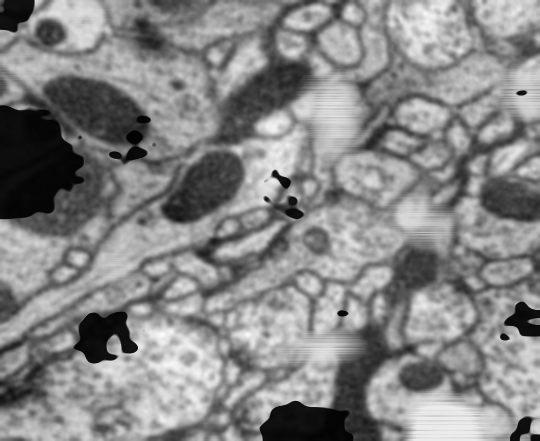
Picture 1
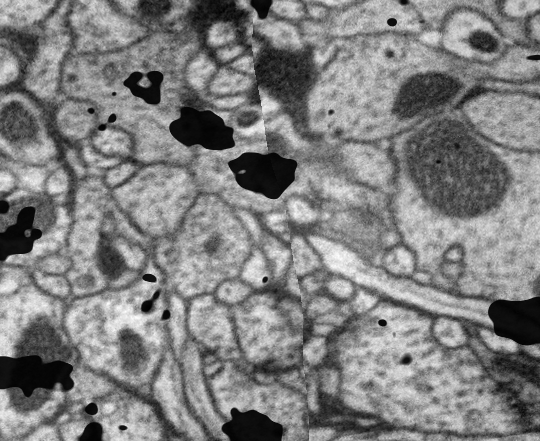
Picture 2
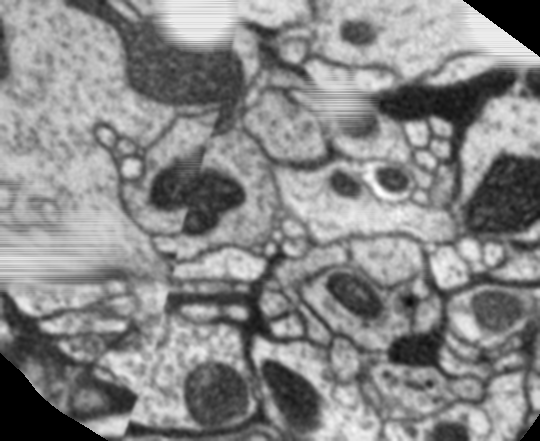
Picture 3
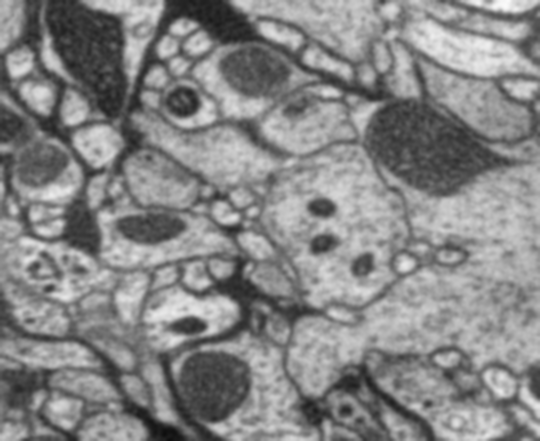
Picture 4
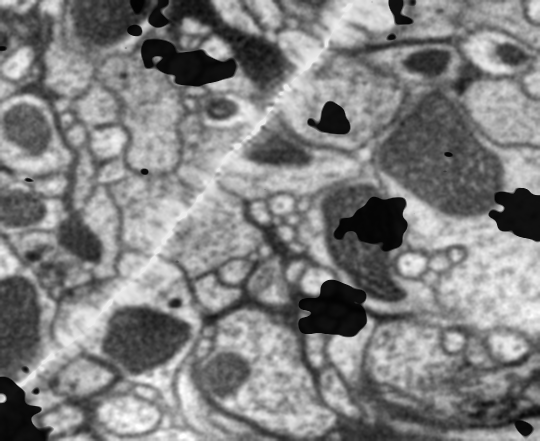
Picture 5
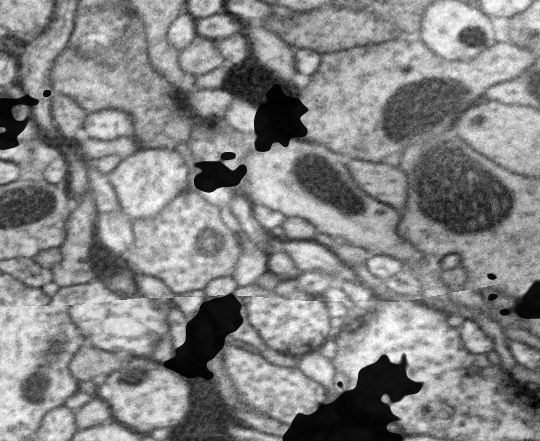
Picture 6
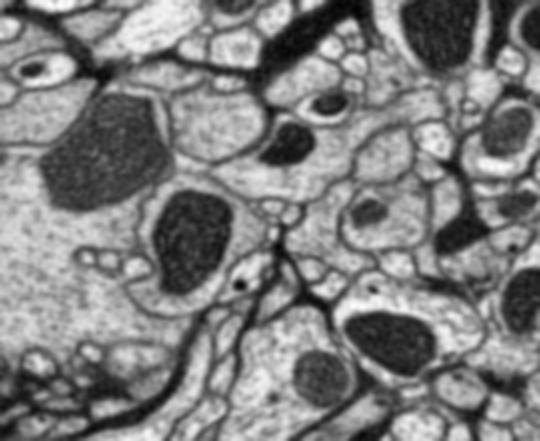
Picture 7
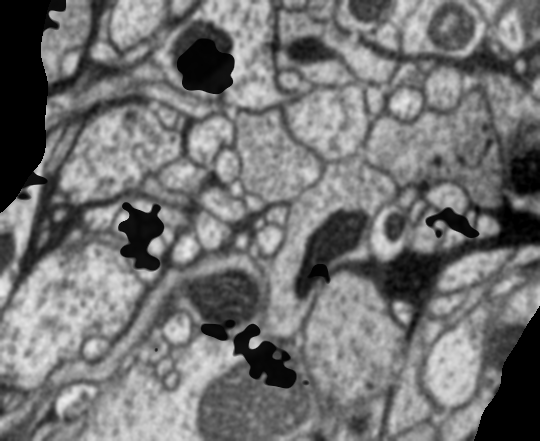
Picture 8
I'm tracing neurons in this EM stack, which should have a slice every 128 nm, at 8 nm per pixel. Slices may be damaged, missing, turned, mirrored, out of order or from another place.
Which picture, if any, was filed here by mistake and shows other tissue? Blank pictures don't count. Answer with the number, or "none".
none

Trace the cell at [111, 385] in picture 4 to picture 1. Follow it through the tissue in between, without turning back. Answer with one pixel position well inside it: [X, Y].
[461, 357]

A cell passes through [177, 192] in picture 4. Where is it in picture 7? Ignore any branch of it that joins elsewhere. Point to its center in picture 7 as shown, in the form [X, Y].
[385, 157]

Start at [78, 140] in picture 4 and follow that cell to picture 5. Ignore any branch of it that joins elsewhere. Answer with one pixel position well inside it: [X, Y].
[106, 143]

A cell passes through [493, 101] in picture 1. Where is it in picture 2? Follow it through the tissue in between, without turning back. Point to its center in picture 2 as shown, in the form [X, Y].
[78, 120]

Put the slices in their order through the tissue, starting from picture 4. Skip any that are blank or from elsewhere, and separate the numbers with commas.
4, 3, 7, 5, 8, 2, 6, 1

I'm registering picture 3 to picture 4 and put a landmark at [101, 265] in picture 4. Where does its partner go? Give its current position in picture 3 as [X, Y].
[383, 367]

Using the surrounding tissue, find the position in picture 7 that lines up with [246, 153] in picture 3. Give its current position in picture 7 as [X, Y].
[203, 173]

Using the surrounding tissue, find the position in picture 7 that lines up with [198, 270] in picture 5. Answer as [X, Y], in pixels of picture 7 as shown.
[341, 271]

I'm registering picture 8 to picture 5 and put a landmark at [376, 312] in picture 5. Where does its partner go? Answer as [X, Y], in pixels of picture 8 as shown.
[145, 283]

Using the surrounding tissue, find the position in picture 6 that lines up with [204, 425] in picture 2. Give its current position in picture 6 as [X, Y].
[226, 398]

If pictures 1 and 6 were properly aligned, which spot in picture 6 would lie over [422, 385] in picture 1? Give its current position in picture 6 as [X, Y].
[135, 383]

